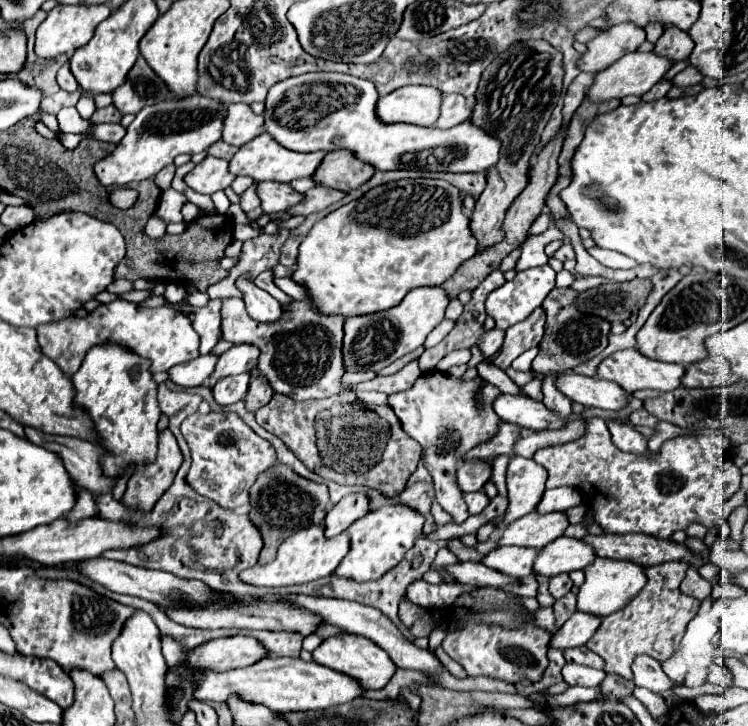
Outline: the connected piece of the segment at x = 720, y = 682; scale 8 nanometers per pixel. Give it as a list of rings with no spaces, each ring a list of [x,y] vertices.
[[[712,664],[710,666],[710,672],[708,672],[708,682],[710,684],[716,684],[716,686],[722,686],[722,688],[728,688],[730,682],[732,682],[732,674],[730,674],[728,668],[722,668],[722,666]]]

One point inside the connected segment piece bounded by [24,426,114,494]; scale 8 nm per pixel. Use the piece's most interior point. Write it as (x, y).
(80, 458)

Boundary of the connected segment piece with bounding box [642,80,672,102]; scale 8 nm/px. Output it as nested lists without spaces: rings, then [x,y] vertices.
[[[662,80],[662,82],[658,82],[656,86],[652,86],[644,96],[642,96],[642,100],[644,102],[648,102],[648,100],[656,100],[656,98],[664,98],[666,96],[666,92],[672,88],[672,82],[670,80]]]

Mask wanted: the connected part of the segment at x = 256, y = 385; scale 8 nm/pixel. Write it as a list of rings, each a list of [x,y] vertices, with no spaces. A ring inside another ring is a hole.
[[[254,378],[250,380],[250,386],[248,386],[248,394],[246,394],[246,410],[248,412],[256,412],[258,408],[262,408],[268,400],[272,398],[272,388],[268,384],[266,378]]]

